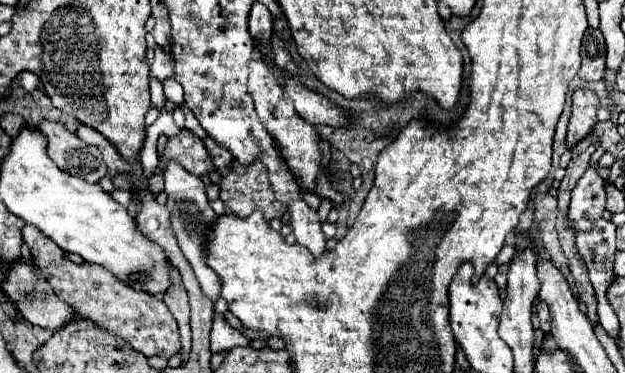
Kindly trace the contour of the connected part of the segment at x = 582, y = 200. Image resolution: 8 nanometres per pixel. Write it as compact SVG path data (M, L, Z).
M589 165L577 181L569 205L569 217L577 223L575 231L589 231L605 211L605 179L599 177L597 167Z

